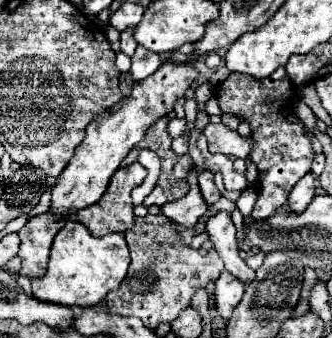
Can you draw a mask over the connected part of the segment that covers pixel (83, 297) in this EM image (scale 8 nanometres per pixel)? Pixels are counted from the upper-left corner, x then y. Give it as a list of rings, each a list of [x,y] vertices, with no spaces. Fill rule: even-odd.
[[[67,221],[55,235],[49,267],[41,279],[33,279],[33,295],[39,301],[67,305],[67,307],[93,307],[99,305],[109,291],[115,291],[129,267],[129,249],[123,233],[109,233],[105,237],[91,237],[79,221]]]

